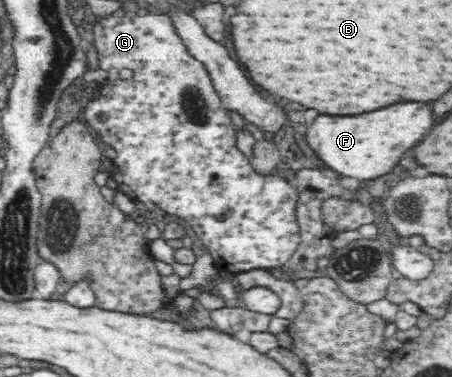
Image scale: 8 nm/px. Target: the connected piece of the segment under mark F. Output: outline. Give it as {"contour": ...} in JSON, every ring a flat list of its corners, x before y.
{"contour":[[396,103,392,107,370,111,368,115,332,117,318,115,306,129,306,142,326,167,342,174,345,181,374,180,390,173,406,149,414,147,432,127,434,117,428,103]]}

